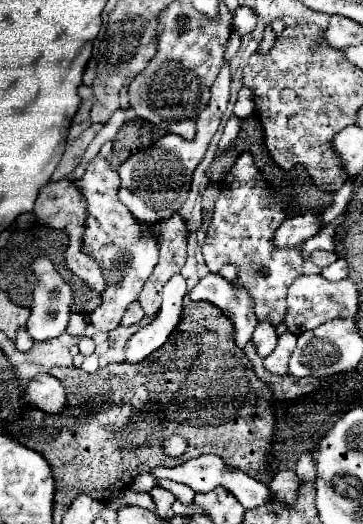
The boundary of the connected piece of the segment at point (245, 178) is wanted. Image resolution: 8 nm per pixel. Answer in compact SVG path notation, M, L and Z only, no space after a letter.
M242 152L232 170L220 182L220 196L214 206L214 216L202 244L202 254L210 270L220 270L224 264L234 264L238 276L234 286L246 288L254 300L256 320L278 326L286 316L286 290L304 274L304 258L298 248L278 248L272 238L276 228L286 220L292 192L276 192L254 166L252 154Z

